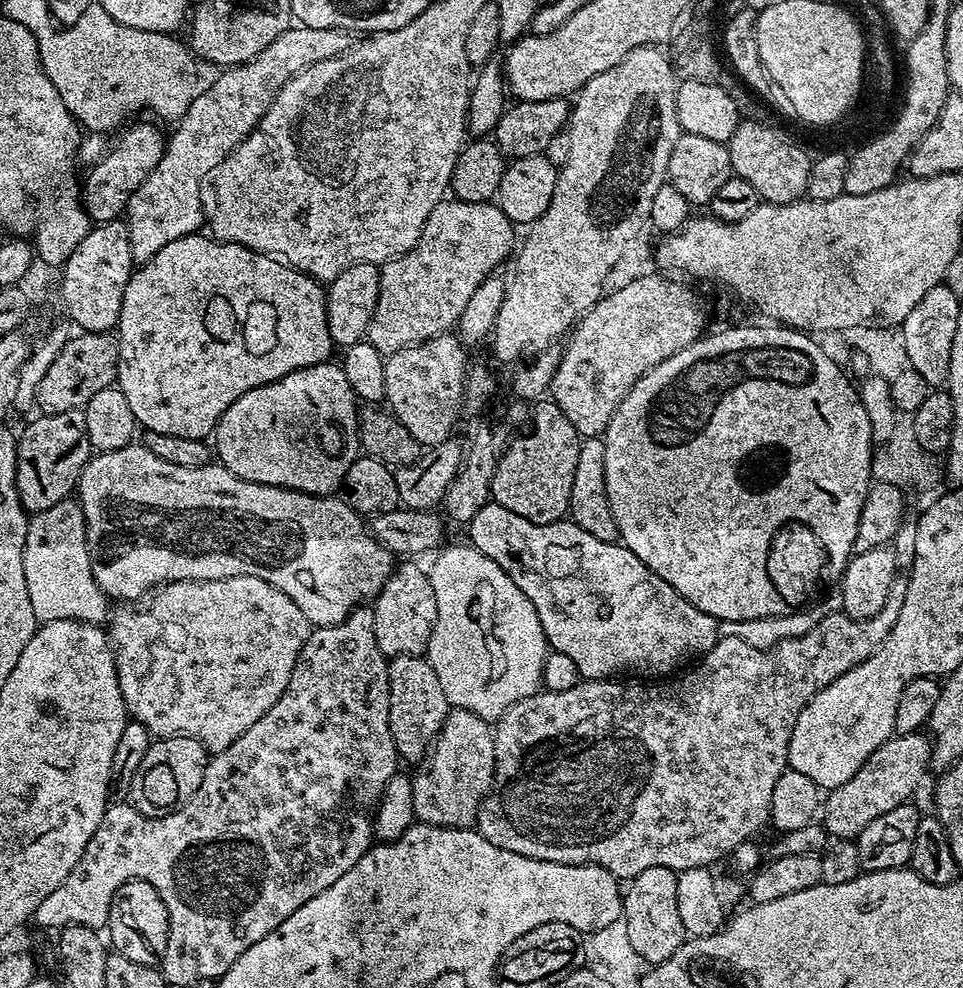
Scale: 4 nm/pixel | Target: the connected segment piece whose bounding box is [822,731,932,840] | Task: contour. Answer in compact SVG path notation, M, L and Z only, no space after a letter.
M923 731L894 734L882 742L850 782L842 782L842 786L827 793L822 804L822 823L829 837L855 840L870 822L874 822L874 818L882 818L882 814L894 810L894 806L909 803L931 768L932 741Z

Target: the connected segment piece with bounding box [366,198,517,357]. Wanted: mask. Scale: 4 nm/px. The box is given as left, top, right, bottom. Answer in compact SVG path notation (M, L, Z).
M455 198L441 200L440 205L430 214L420 241L405 256L390 260L380 268L378 306L372 315L366 340L385 357L389 357L403 348L451 333L459 325L462 310L466 310L466 302L470 302L474 290L478 290L484 279L499 269L496 267L508 255L513 255L514 245L517 243L515 231L517 232L517 229L512 221L506 218L499 203L483 204Z

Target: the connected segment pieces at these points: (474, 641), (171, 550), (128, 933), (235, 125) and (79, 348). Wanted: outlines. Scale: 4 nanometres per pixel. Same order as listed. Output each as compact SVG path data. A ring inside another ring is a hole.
M464 543L465 545L450 544L441 547L435 553L435 556L437 555L436 561L433 562L432 568L430 567L430 571L428 572L430 582L434 586L434 598L438 606L438 618L432 631L432 637L428 643L426 659L431 662L434 674L438 674L438 682L442 682L442 691L446 693L446 698L452 708L461 708L482 717L483 720L495 722L500 719L502 713L510 706L514 706L519 700L524 700L527 696L532 696L535 692L541 691L543 681L542 668L550 651L548 639L542 630L542 622L538 618L538 610L534 610L530 598L526 598L526 594L522 594L522 590L518 590L518 586L514 586L514 582L505 574L502 566L498 566L498 562L486 558L486 554L482 554L477 548L473 548L467 543Z
M140 442L127 444L122 450L110 450L93 455L84 468L84 473L80 475L78 503L84 511L84 524L88 527L88 557L92 563L92 573L105 596L113 601L136 602L132 600L142 599L141 601L143 601L149 595L148 588L153 587L152 589L155 589L157 586L163 586L173 580L221 580L235 576L253 576L254 578L262 578L262 582L270 582L270 586L282 590L282 594L286 594L286 598L290 598L290 602L294 602L294 606L298 606L298 610L302 610L302 614L307 618L309 625L323 626L342 622L356 608L371 601L383 590L384 583L392 576L393 553L376 541L365 517L361 516L348 503L347 499L340 497L339 500L339 495L336 494L312 496L308 492L299 492L293 488L249 484L248 481L232 475L229 468L212 467L177 468L173 462L158 459L150 451L147 451L144 444Z
M131 880L118 886L118 890L110 902L110 914L106 925L107 939L115 951L130 958L130 962L138 962L155 968L161 963L166 950L169 930L170 922L166 902L162 902L158 890L154 890L154 886L150 886L150 882Z
M293 26L285 30L278 38L274 40L262 54L258 54L250 62L245 64L237 64L235 66L228 66L223 69L224 72L212 85L205 87L194 98L194 102L191 102L190 108L186 110L186 114L175 125L176 133L167 137L164 145L164 153L162 154L162 162L158 162L158 166L154 166L154 170L150 170L150 178L146 178L146 182L142 182L142 186L138 186L138 190L134 190L134 194L128 199L128 211L126 213L128 225L128 233L130 234L130 244L132 250L132 259L137 265L150 262L150 258L154 258L154 254L158 254L158 250L162 250L162 246L166 246L166 242L174 242L178 238L183 236L190 236L201 231L200 228L205 227L206 216L204 220L204 179L211 177L213 173L219 169L221 163L228 155L234 151L234 149L241 144L241 142L252 133L253 130L260 127L260 119L266 114L268 107L274 102L276 95L280 93L282 88L286 86L288 82L295 76L297 76L302 70L306 70L310 66L314 66L314 62L322 62L326 58L334 58L340 56L343 52L347 52L349 48L353 47L354 40L351 35L342 30L318 30L317 28L306 28L303 26Z
M80 332L73 335L72 340L58 354L58 358L54 358L53 365L46 372L46 378L42 378L36 391L35 407L40 407L39 411L45 416L62 414L66 410L75 408L83 410L86 402L90 402L90 398L94 398L94 394L98 394L98 390L106 390L117 383L116 371L119 365L120 341L112 332Z

